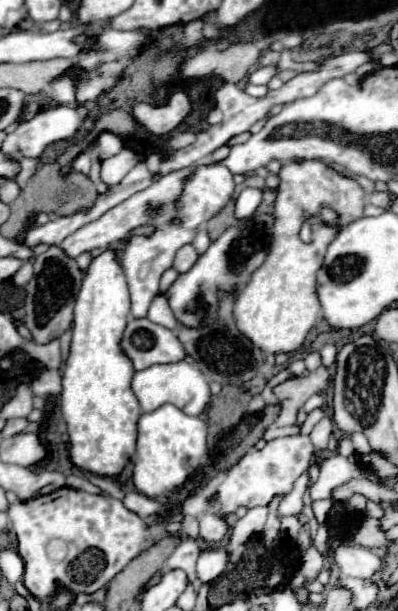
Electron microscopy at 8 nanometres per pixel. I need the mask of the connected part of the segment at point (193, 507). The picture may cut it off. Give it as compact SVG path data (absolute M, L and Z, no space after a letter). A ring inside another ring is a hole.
M317 408L317 410L309 412L307 420L301 424L301 434L271 440L271 442L267 442L267 446L263 450L251 448L237 464L233 464L225 472L219 472L207 486L203 486L195 494L187 496L181 504L183 506L181 514L183 516L199 516L203 512L231 514L239 506L247 506L247 508L267 506L275 496L289 494L293 488L293 482L301 476L303 470L307 470L311 466L309 460L311 460L311 454L315 452L315 448L309 440L309 432L325 416L327 416L327 412L323 408ZM213 494L217 494L217 498L213 502L209 502L209 498L213 498Z

